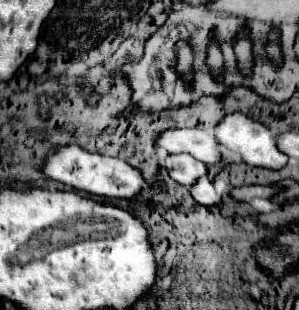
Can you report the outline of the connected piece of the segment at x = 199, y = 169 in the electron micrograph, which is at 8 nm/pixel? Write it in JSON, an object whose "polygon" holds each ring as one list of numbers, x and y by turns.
{"polygon":[[171,154,171,156,165,158,163,166,165,166,167,174,169,174,175,182,179,182,179,184,183,184,183,186,187,186,187,188,189,188,197,178,207,176,207,166,205,166,203,162,199,162,199,160,195,160,193,156,189,156,189,154]]}

